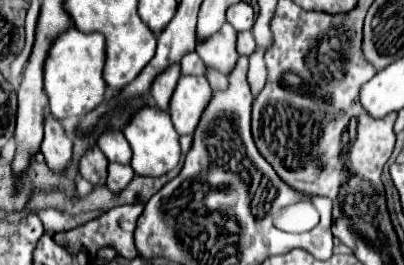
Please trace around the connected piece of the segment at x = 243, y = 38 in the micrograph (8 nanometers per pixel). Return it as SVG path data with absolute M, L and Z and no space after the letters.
M238 32L236 50L238 50L238 54L242 54L242 56L250 56L250 54L256 50L256 42L254 42L252 32Z

